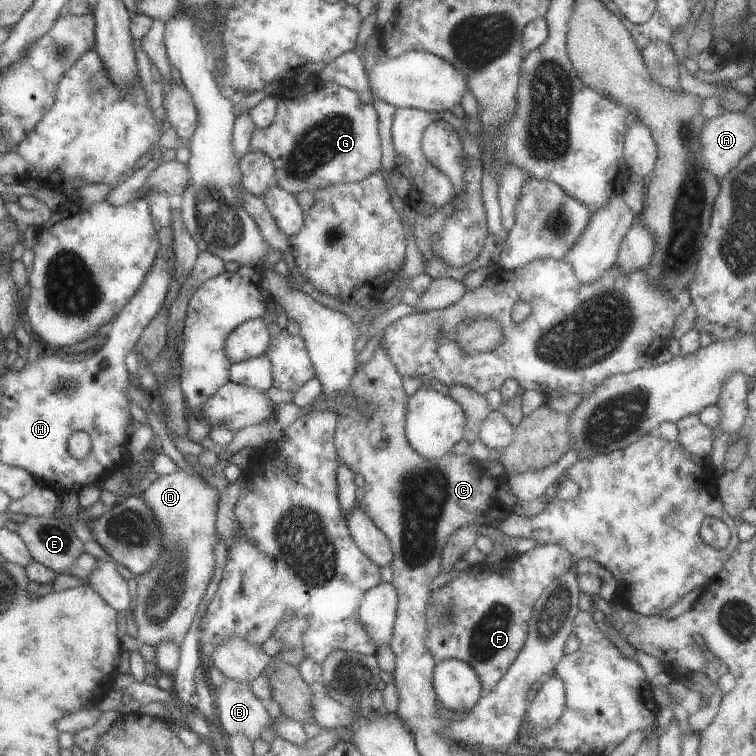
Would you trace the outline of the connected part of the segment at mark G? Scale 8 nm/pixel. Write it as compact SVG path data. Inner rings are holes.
M321 81L305 94L296 95L295 98L277 98L272 123L253 131L248 150L267 155L274 168L273 184L295 196L301 191L314 191L339 183L360 181L377 172L381 156L377 122L373 105L365 104L353 87Z

